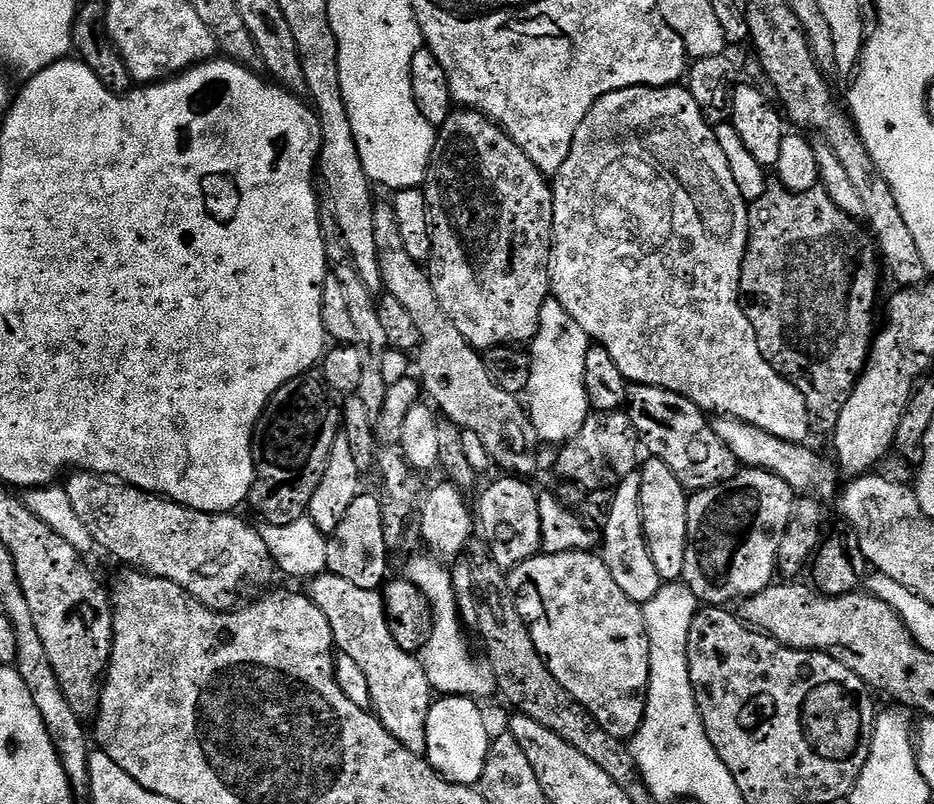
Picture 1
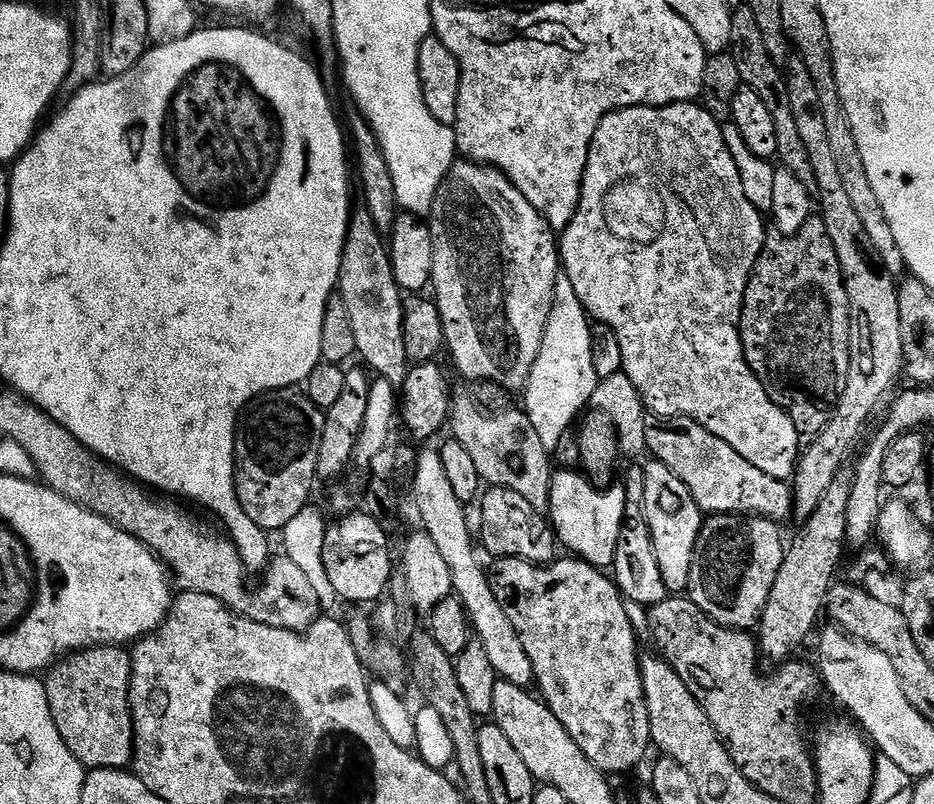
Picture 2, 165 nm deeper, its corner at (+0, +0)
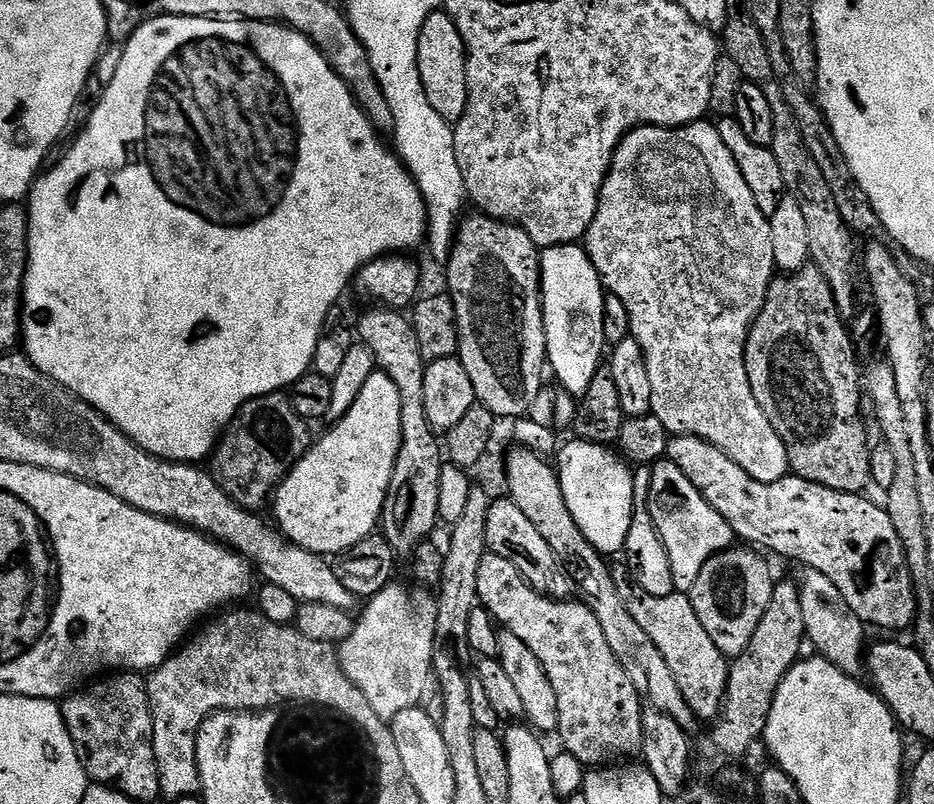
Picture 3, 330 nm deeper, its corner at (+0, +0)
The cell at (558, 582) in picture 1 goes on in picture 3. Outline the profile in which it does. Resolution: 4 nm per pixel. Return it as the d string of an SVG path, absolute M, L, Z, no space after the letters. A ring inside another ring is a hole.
M493 552L485 554L482 566L478 566L478 600L503 631L522 638L534 658L542 662L542 670L546 670L546 678L550 678L550 686L554 686L554 695L558 697L558 737L564 743L563 751L574 754L585 766L619 766L643 753L641 694L634 682L626 678L618 658L614 658L602 635L602 626L587 603L576 598L541 596L506 558L498 558Z

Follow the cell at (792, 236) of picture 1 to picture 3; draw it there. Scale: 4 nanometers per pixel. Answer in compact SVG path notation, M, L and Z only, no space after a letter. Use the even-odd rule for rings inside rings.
M815 266L777 275L768 287L762 310L748 329L744 361L750 390L754 390L758 406L762 406L770 426L774 426L786 446L789 469L804 480L821 484L824 488L860 494L865 491L864 487L872 484L870 443L864 420L860 417L862 364L860 368L856 361L853 333L848 333L844 324L846 320L840 315L834 294Z

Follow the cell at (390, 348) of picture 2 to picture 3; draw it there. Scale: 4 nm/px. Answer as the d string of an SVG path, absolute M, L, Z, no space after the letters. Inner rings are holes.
M383 306L369 307L369 312L360 320L358 328L359 343L364 344L374 354L376 367L384 372L394 386L398 386L398 398L402 398L402 442L394 462L394 470L390 478L388 493L384 499L384 515L382 517L382 535L388 539L397 554L411 554L414 549L433 535L436 524L440 520L438 514L438 478L442 467L442 440L432 431L430 422L426 422L426 406L424 406L424 389L426 361L422 358L422 350L418 350L418 334L414 334L412 321L403 311Z

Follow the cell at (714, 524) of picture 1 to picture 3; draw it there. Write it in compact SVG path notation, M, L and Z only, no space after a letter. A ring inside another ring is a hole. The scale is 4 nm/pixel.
M733 546L719 552L702 566L702 574L698 574L698 582L694 582L690 593L698 622L710 634L710 642L729 658L740 656L750 646L750 638L754 638L754 630L758 630L758 622L762 622L770 606L772 568L759 555L763 556L748 546Z

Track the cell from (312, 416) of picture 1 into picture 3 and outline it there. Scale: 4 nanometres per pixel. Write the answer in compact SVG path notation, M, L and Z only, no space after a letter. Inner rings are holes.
M287 395L259 396L238 410L232 423L224 430L210 457L210 471L229 498L240 508L260 510L279 488L290 470L305 456L314 443L308 433L309 421L294 414Z

